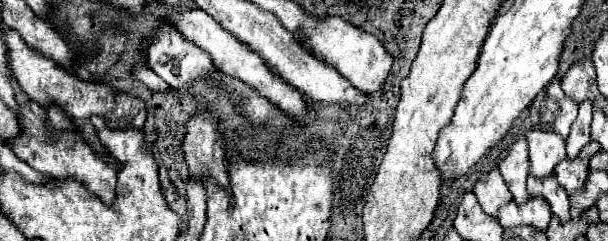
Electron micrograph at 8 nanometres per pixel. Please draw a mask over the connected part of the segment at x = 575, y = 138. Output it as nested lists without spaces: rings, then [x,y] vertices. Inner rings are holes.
[[[584,100],[584,104],[580,104],[580,112],[578,118],[572,124],[572,130],[566,138],[566,150],[570,158],[576,158],[578,152],[588,144],[590,138],[590,120],[592,120],[592,102]]]

